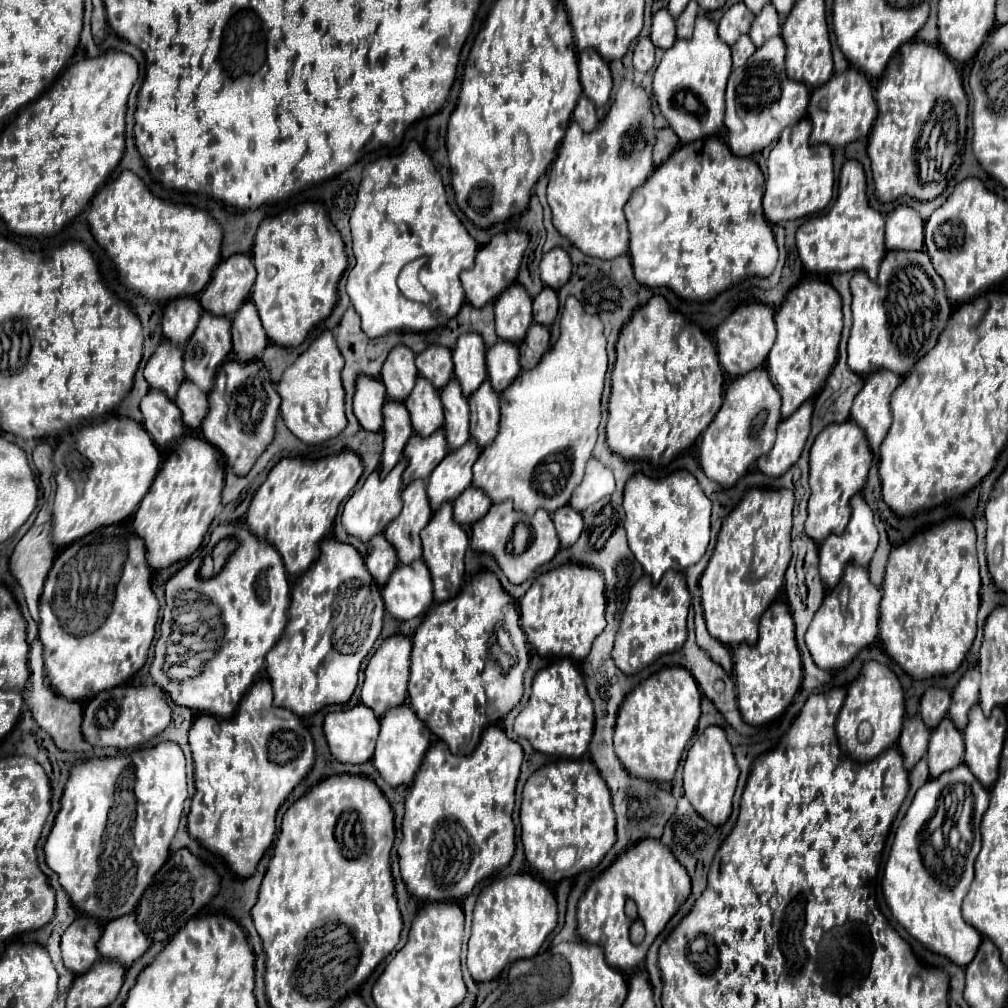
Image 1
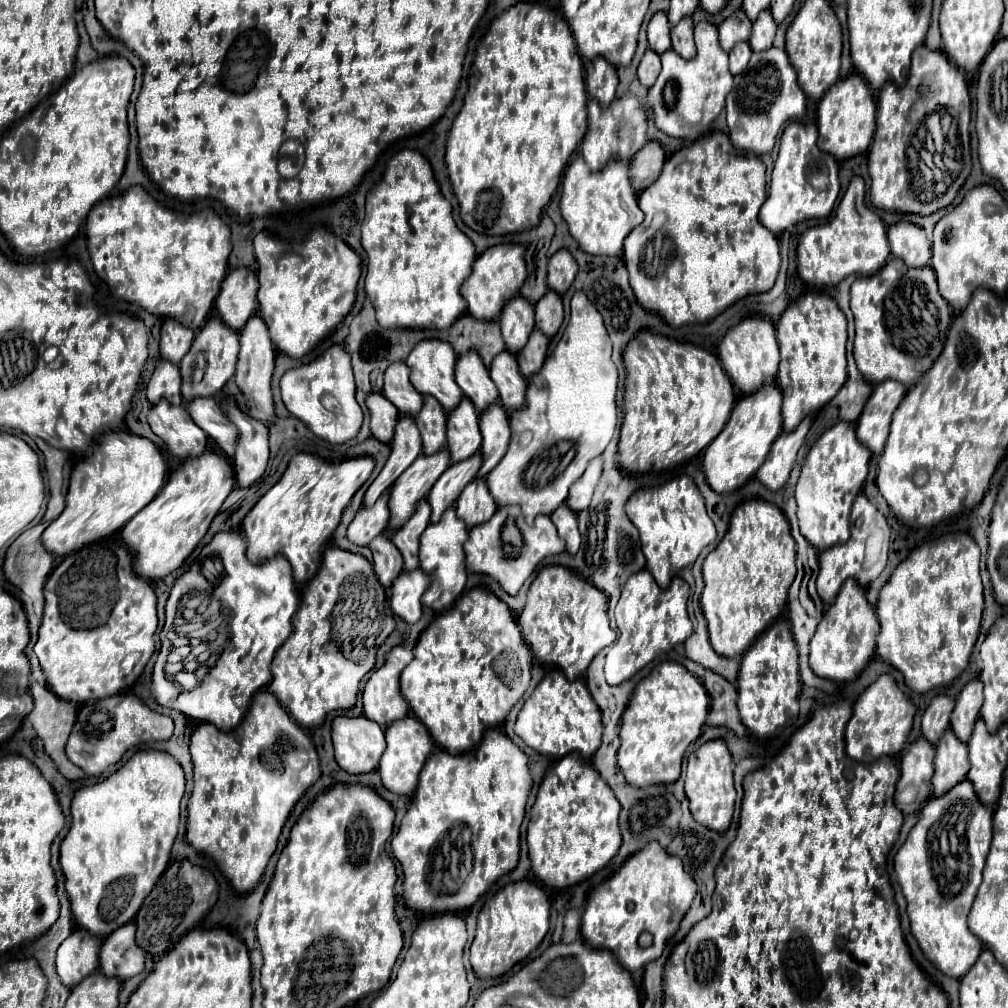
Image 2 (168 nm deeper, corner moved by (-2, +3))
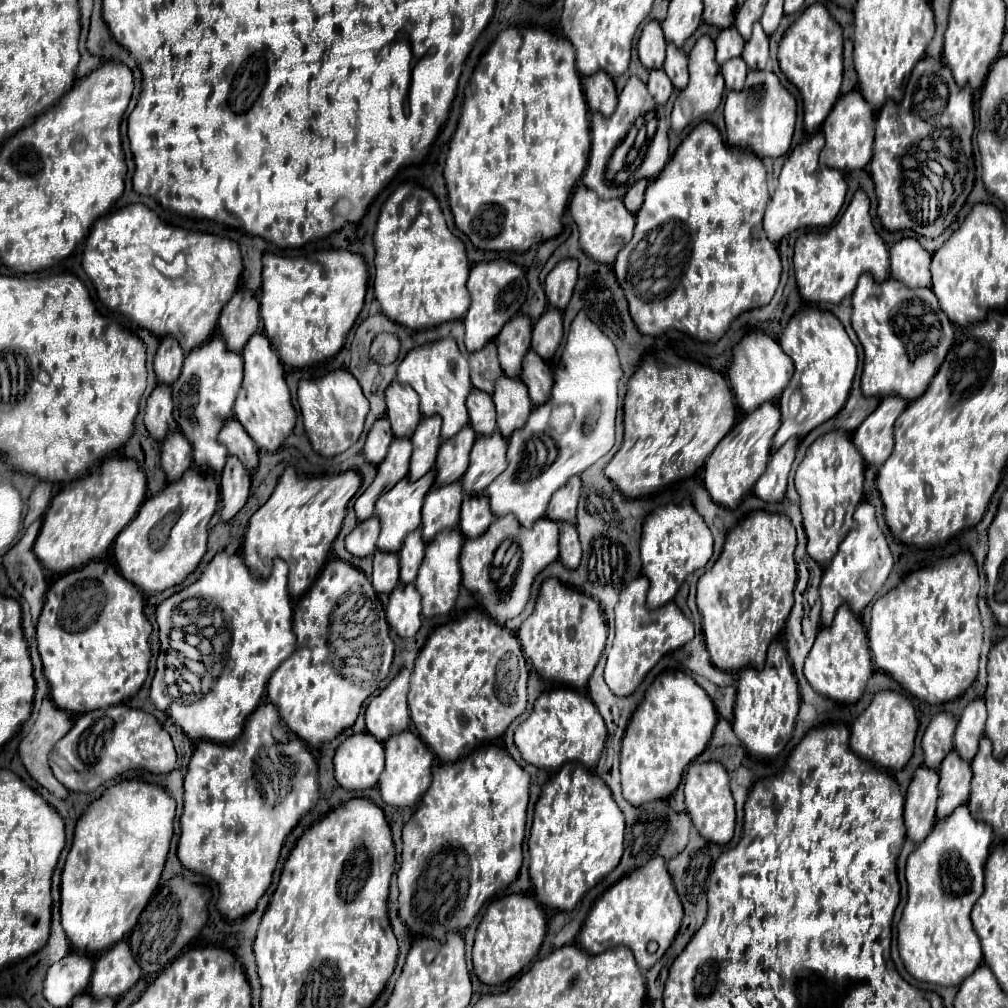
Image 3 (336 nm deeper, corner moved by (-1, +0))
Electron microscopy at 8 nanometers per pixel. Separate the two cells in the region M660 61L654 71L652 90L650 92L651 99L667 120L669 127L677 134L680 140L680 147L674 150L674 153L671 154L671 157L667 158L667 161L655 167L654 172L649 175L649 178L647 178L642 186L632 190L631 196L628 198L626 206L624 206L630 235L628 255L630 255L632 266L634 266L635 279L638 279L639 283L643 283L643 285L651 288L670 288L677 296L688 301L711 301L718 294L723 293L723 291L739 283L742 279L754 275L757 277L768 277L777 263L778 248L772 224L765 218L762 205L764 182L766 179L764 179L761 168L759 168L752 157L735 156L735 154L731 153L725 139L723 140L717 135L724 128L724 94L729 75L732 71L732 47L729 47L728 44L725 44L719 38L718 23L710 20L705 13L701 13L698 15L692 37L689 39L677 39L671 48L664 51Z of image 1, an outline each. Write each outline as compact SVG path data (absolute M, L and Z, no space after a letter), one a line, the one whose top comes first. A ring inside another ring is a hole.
M701 13L694 34L664 51L655 67L651 99L677 134L680 145L714 137L724 128L724 94L732 71L732 47L719 38L718 23Z
M719 135L714 137L703 137L699 140L694 140L687 144L680 145L678 149L674 150L671 157L655 170L646 182L632 190L630 198L626 206L624 206L624 213L626 216L628 230L629 230L629 250L632 266L634 266L635 279L639 283L651 288L666 287L670 288L677 296L688 301L711 301L718 294L729 289L734 284L739 283L742 279L751 276L768 277L771 274L775 264L778 260L778 248L775 241L772 224L765 218L763 211L762 198L764 195L764 174L759 168L758 164L752 157L738 157L731 153L729 146Z

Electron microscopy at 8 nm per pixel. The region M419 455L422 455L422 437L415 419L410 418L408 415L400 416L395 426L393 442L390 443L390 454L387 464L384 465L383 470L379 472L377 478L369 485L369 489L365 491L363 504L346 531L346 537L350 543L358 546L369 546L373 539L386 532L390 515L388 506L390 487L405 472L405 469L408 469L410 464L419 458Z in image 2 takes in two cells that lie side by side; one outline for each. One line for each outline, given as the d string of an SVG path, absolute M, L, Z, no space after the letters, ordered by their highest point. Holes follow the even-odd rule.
M408 415L400 416L395 426L393 442L390 443L387 464L365 491L362 507L373 506L379 496L390 490L393 482L410 467L415 459L419 458L419 455L422 455L422 437L415 419Z
M389 490L379 496L371 507L362 507L351 521L346 537L350 543L358 546L369 546L377 536L386 532L389 521Z

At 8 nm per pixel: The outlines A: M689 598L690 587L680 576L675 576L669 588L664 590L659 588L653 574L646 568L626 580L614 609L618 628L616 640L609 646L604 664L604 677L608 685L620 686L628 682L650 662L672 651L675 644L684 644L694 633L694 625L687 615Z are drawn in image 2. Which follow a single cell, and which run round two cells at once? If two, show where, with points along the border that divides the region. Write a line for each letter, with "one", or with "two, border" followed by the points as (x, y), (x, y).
A: one

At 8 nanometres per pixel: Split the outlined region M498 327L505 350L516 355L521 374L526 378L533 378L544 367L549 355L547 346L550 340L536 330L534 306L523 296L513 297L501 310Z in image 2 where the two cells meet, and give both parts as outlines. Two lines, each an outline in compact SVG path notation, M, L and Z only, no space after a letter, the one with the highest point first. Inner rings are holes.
M523 296L513 297L501 310L498 327L501 330L505 350L516 355L527 344L531 332L536 330L534 306Z
M534 330L529 335L527 344L516 353L517 364L521 374L526 378L533 378L544 367L548 352L549 340L541 331Z

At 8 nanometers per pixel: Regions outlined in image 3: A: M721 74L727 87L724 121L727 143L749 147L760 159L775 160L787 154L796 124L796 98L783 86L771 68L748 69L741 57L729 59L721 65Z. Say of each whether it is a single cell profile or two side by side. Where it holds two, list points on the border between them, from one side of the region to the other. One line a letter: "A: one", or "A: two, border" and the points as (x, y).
A: two, border (749, 69), (746, 72), (742, 87), (739, 89), (727, 89)

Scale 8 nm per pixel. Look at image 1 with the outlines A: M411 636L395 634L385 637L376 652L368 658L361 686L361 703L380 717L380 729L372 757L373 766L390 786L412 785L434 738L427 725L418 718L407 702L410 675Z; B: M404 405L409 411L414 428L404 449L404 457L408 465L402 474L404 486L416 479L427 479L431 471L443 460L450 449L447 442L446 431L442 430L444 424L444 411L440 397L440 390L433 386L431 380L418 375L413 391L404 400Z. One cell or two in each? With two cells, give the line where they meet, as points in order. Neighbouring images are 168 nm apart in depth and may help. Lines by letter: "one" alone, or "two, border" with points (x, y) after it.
A: two, border (406, 702), (390, 706), (379, 716)
B: two, border (441, 427), (438, 426), (427, 435), (421, 434), (416, 430), (414, 431)

